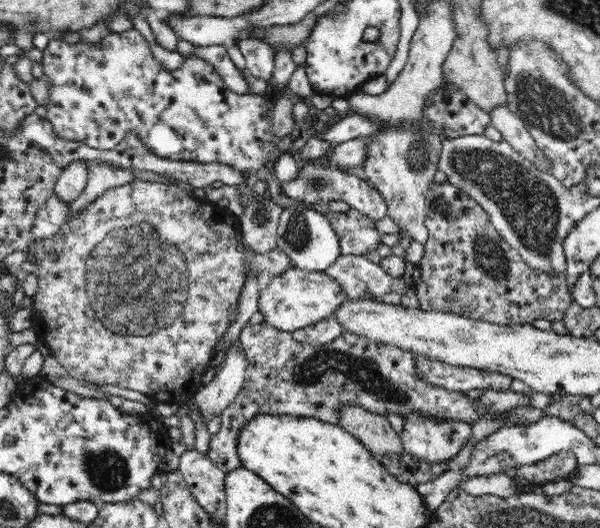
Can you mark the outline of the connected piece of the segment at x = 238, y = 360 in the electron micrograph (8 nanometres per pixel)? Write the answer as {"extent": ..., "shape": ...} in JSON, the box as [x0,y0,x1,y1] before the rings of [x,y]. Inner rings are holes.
{"extent":[193,340,247,418],"shape":[[[235,340],[227,349],[224,360],[215,368],[212,381],[204,384],[202,389],[193,396],[205,418],[219,416],[229,402],[235,400],[235,394],[243,386],[247,367],[245,349],[241,347],[240,340]]]}

